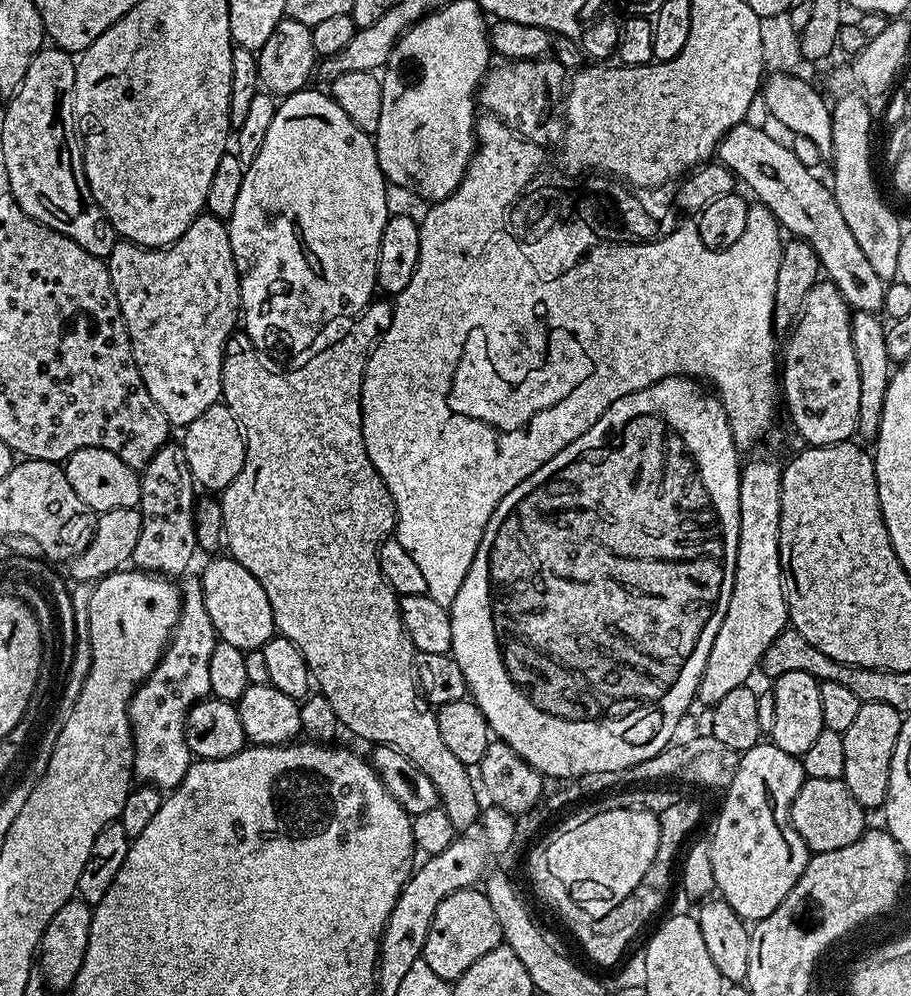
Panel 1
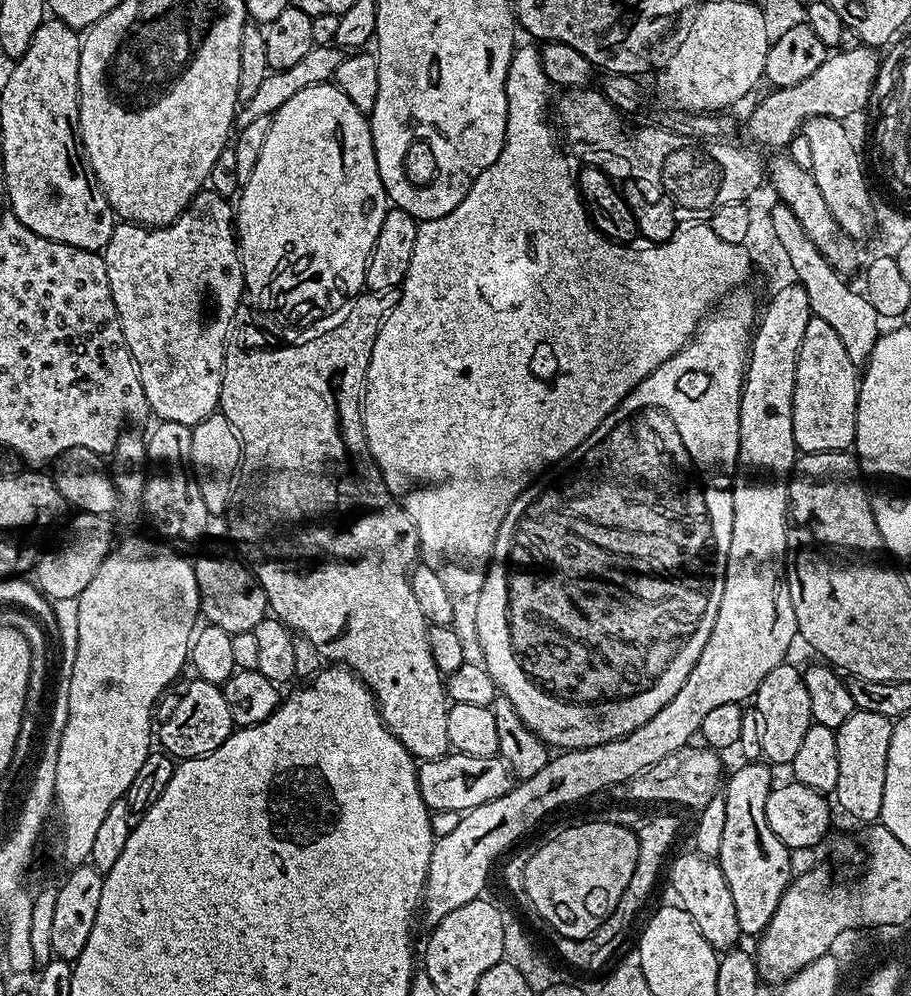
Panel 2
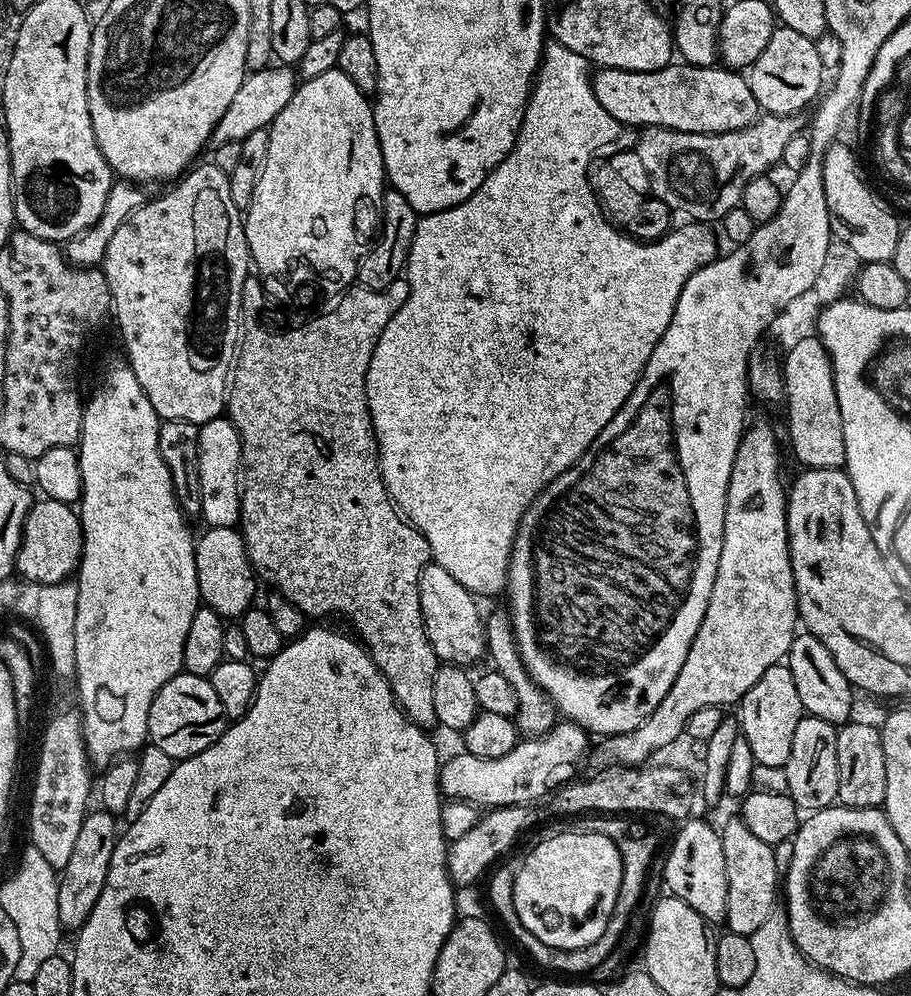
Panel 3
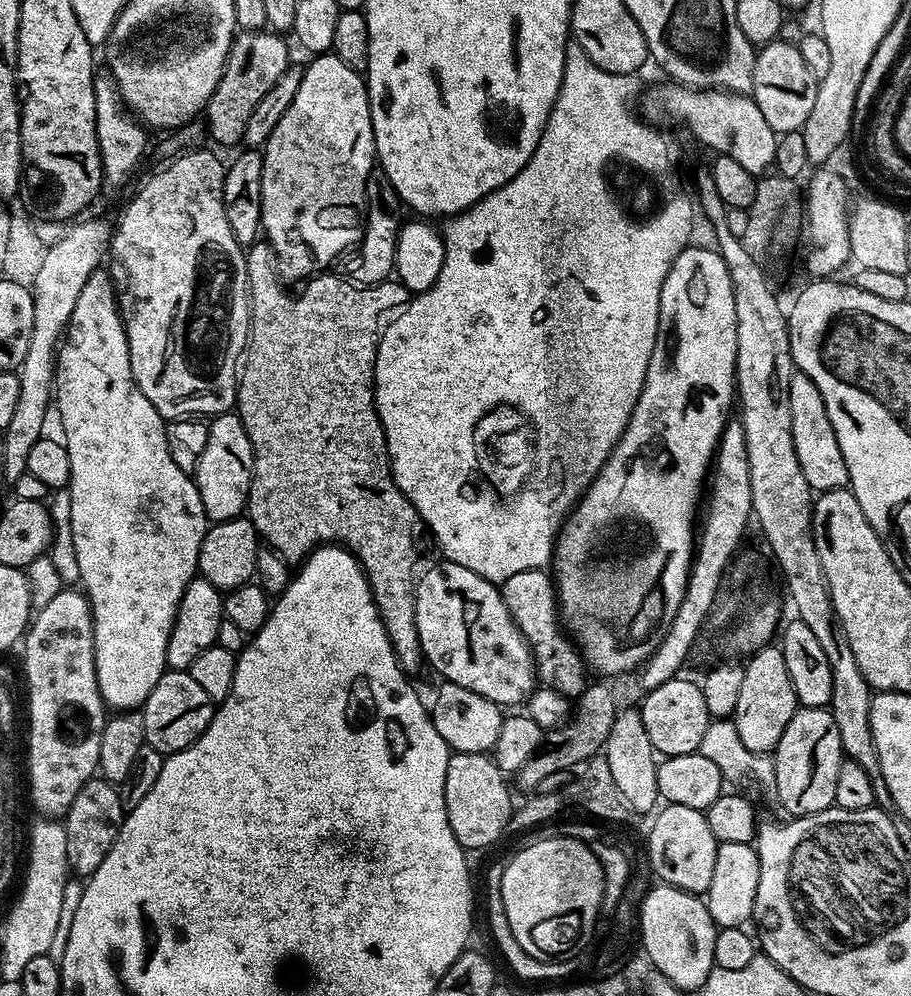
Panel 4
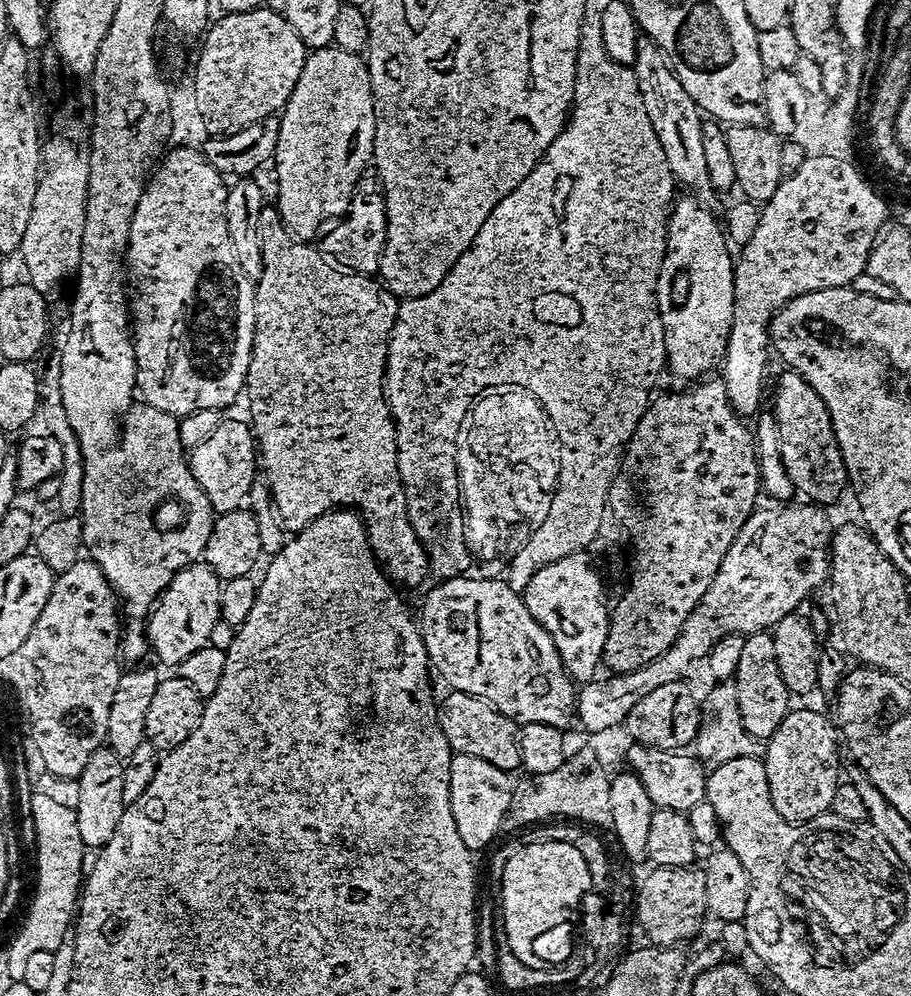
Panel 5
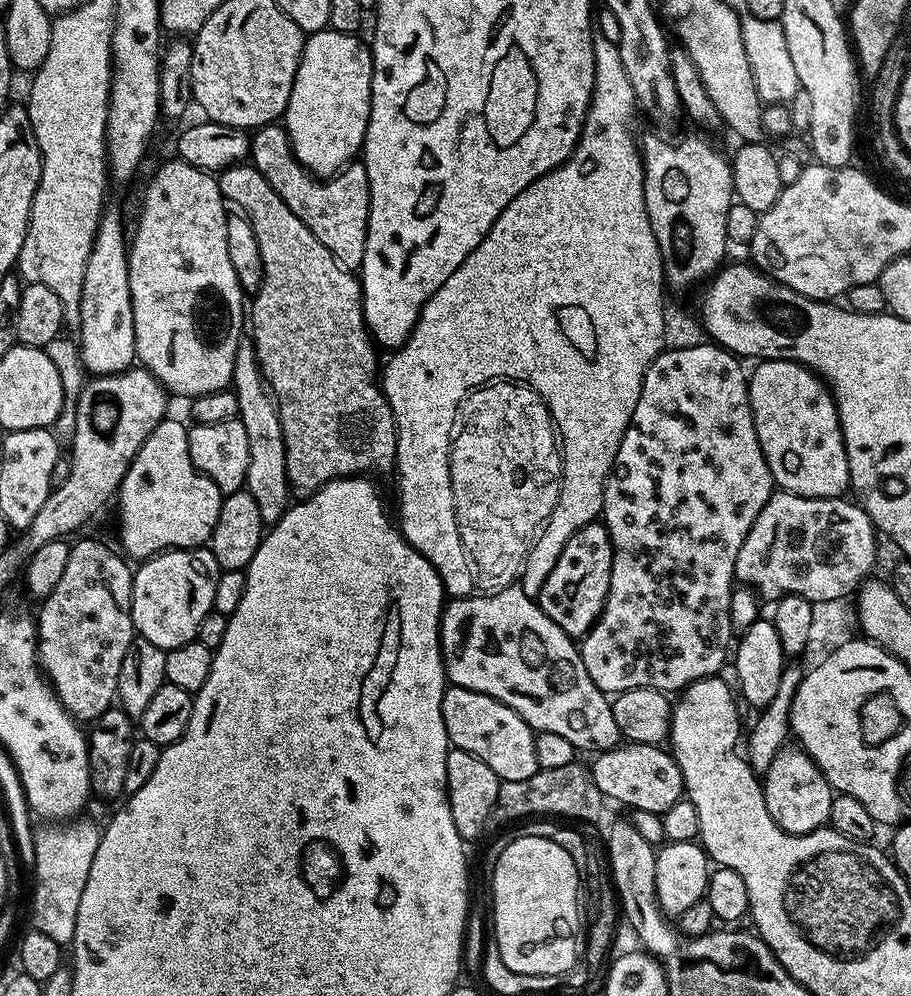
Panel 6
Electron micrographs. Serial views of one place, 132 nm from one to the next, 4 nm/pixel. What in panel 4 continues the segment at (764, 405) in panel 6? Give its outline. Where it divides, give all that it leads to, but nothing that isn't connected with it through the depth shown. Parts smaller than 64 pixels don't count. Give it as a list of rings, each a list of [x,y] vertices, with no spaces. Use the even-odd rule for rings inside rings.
[[[799,370],[793,371],[790,382],[790,410],[794,450],[798,454],[802,474],[806,474],[806,482],[817,493],[832,492],[836,488],[845,487],[848,484],[846,462],[842,458],[838,438],[824,412],[824,403],[818,394],[818,386],[814,386],[812,379]]]

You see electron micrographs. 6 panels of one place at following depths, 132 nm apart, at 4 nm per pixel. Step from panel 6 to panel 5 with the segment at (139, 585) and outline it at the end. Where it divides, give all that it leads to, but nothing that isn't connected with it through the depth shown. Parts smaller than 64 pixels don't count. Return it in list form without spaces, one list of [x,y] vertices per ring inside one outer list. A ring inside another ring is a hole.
[[[203,562],[188,564],[181,572],[174,574],[174,578],[168,583],[166,590],[160,593],[156,603],[153,604],[152,611],[148,613],[146,621],[146,631],[151,651],[154,653],[154,656],[156,652],[157,658],[162,663],[178,666],[186,658],[190,658],[190,654],[194,654],[194,650],[202,650],[209,647],[208,639],[210,638],[210,630],[214,630],[214,622],[221,620],[221,583],[222,581],[216,575],[216,571]]]

